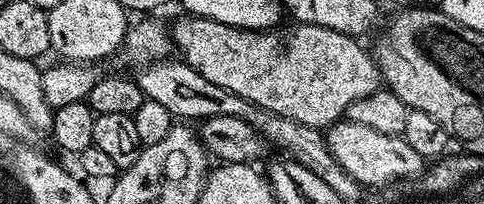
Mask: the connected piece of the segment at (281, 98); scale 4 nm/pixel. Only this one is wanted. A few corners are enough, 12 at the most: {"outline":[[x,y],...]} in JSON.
{"outline":[[240,30],[170,33],[206,80],[298,124],[333,126],[381,89],[351,34]]}

